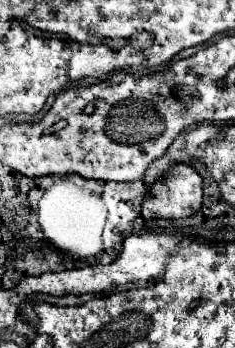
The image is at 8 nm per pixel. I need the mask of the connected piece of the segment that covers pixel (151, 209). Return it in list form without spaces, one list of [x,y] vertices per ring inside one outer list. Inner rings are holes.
[[[179,163],[173,177],[157,181],[143,201],[143,219],[181,219],[199,211],[203,203],[203,183],[197,171]]]

